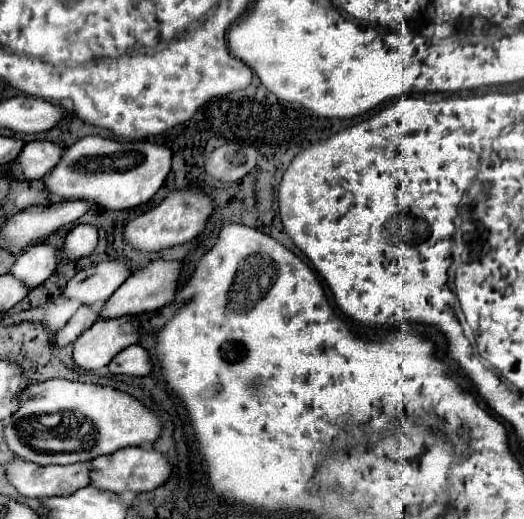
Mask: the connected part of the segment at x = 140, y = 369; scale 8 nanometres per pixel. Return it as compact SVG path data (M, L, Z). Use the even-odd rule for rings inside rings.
M140 344L124 348L110 364L108 370L112 374L126 374L126 376L150 376L154 372L152 356Z

